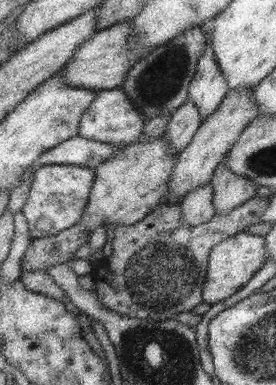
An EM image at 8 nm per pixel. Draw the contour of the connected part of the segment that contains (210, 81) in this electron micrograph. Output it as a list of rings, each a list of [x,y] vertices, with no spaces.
[[[210,29],[206,30],[204,49],[198,57],[196,69],[187,89],[187,97],[198,109],[200,119],[206,119],[214,109],[218,109],[222,97],[228,90],[226,77],[218,69],[218,63],[210,43]]]

